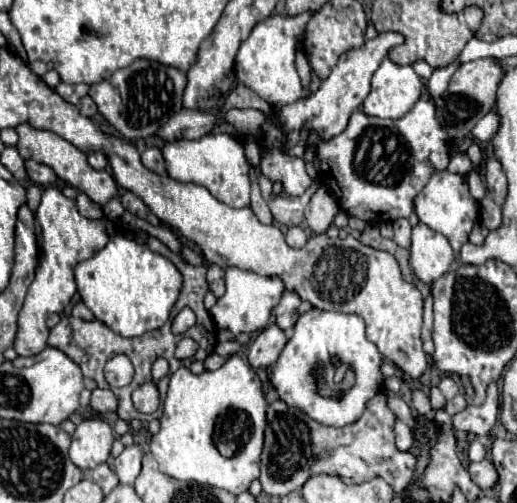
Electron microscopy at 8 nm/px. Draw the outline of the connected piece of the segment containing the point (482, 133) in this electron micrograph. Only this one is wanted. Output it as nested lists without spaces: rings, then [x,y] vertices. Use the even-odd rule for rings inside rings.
[[[489,112],[487,116],[483,116],[475,128],[473,128],[473,136],[481,142],[487,142],[495,136],[495,132],[499,130],[499,124],[501,124],[501,116],[497,112]]]

